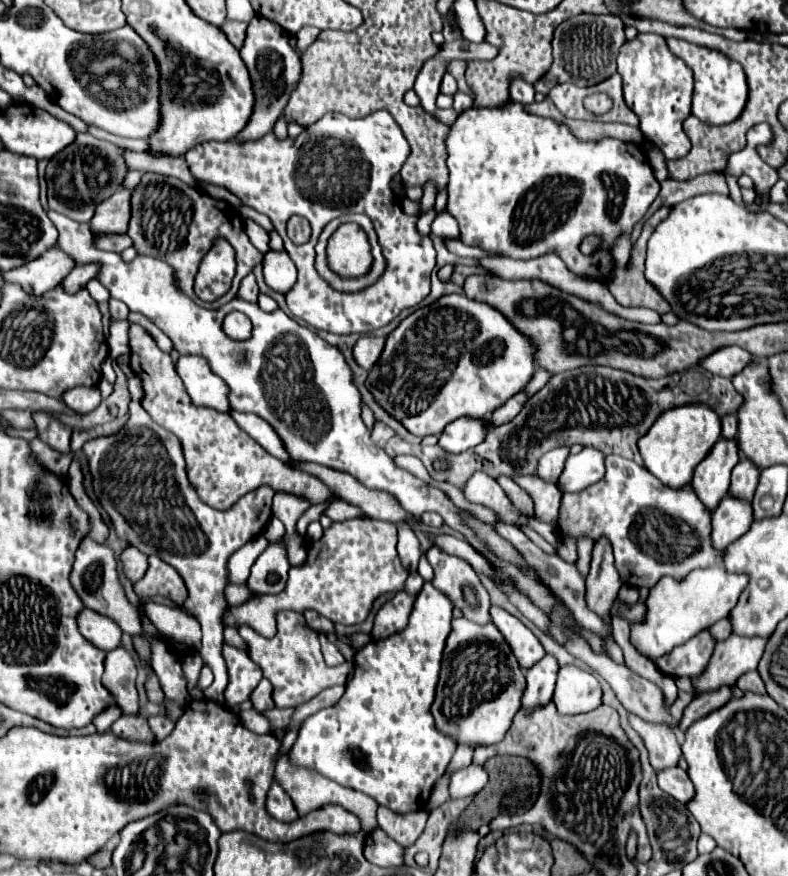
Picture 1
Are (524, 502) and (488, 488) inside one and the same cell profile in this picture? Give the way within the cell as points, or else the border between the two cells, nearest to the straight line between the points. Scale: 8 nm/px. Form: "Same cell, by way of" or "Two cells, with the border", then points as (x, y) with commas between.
Two cells, with the border (497, 479), (497, 483), (502, 486), (514, 507), (523, 514), (526, 513), (529, 518)

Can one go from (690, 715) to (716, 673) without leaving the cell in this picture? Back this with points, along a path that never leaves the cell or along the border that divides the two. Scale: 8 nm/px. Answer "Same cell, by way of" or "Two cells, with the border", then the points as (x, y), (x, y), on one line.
Two cells, with the border (694, 694), (715, 691), (716, 689), (723, 687), (724, 685), (730, 686)

